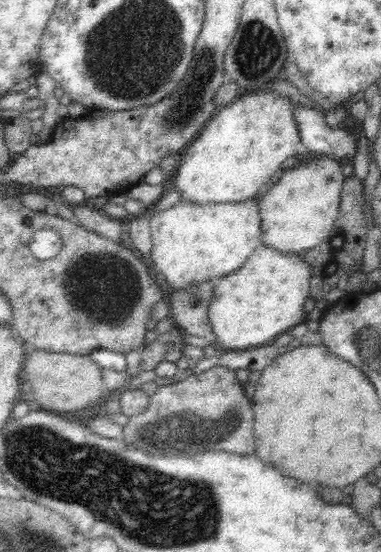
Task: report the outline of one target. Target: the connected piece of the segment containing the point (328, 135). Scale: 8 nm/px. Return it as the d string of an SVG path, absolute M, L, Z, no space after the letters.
M297 103L292 106L292 117L296 123L301 142L310 153L328 154L340 162L350 161L357 152L354 136L337 127L332 130L324 121L324 114L317 108Z

